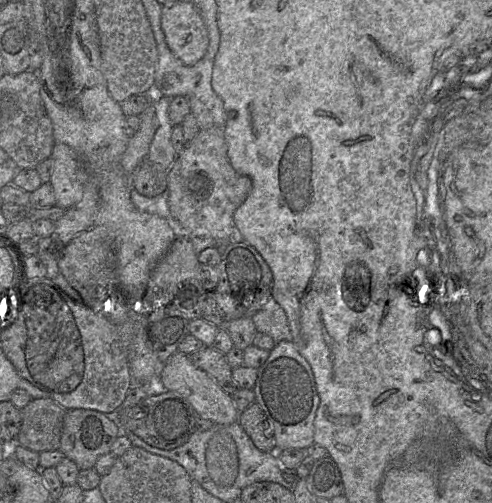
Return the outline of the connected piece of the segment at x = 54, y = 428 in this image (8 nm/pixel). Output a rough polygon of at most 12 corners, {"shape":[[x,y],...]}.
{"shape":[[51,398],[20,410],[16,444],[59,450],[65,412]]}

